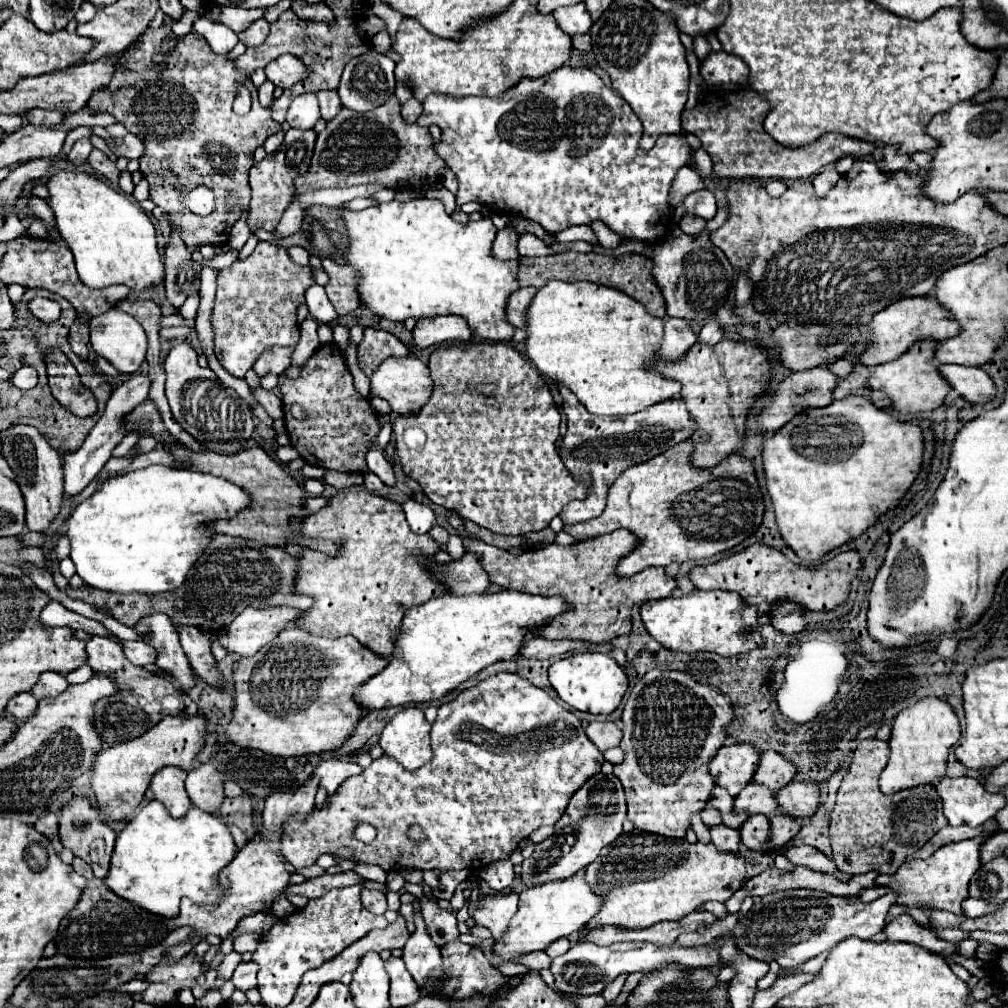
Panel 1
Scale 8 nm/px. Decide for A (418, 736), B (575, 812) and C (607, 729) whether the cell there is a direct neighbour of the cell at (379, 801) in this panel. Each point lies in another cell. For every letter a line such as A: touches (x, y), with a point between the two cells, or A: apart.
A: touches (420, 766)
B: touches (572, 794)
C: touches (591, 740)

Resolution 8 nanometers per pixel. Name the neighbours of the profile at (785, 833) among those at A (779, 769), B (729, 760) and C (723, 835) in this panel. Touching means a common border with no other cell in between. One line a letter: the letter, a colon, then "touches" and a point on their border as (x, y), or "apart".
A: apart
B: apart
C: apart

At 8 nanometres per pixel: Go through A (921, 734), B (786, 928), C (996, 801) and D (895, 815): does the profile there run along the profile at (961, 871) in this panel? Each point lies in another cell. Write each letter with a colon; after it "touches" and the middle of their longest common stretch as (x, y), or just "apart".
A: apart
B: touches (896, 893)
C: touches (987, 819)
D: touches (897, 869)

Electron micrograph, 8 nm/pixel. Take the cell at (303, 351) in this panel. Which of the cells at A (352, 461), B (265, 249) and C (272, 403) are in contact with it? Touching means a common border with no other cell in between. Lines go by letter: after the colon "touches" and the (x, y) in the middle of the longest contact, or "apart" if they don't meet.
A: touches (310, 356)
B: touches (299, 334)
C: apart

